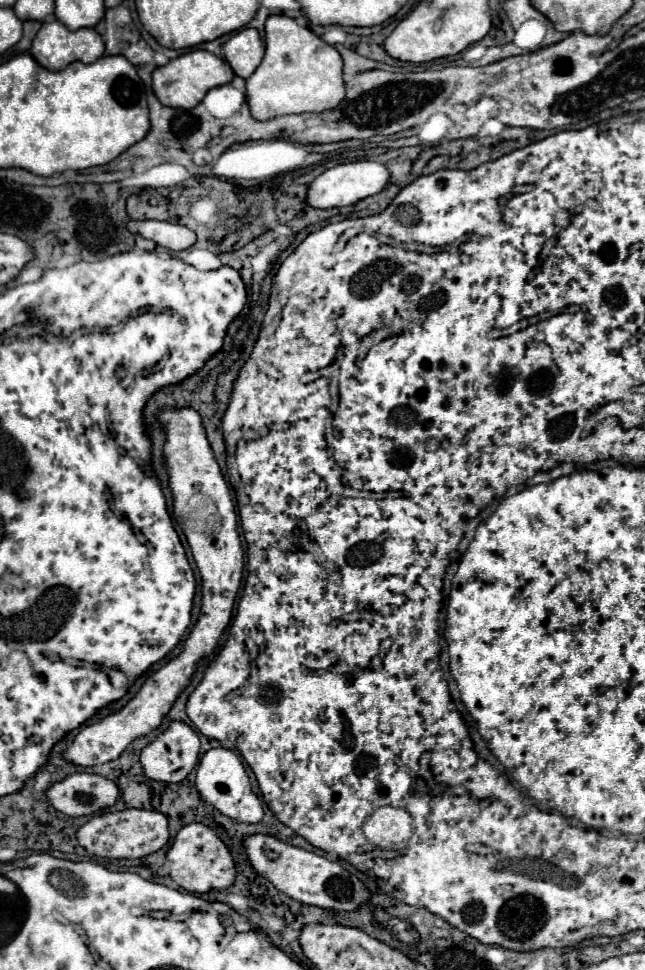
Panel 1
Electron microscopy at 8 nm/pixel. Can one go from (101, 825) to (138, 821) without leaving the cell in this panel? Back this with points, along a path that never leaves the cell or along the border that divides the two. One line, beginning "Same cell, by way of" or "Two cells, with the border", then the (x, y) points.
Same cell, by way of (127, 814)

